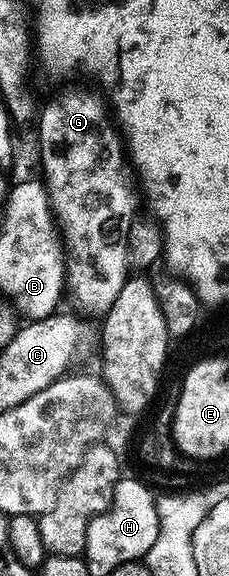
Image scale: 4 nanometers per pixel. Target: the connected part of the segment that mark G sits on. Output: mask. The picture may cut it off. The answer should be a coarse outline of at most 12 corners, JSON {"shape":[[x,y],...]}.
{"shape":[[99,95],[38,121],[65,293],[99,319],[129,276],[136,190]]}

